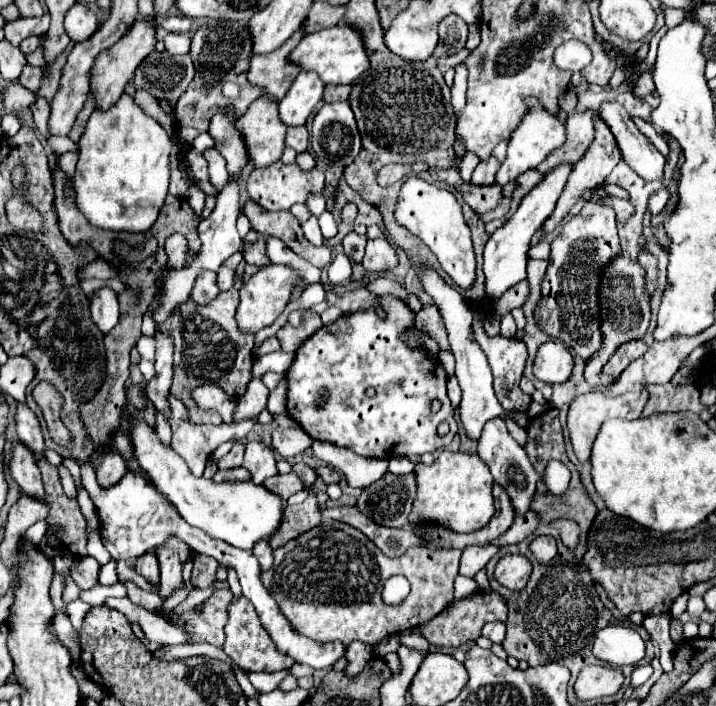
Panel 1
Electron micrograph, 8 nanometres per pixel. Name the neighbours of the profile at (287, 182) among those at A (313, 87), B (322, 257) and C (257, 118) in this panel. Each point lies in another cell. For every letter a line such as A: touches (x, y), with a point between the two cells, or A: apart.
A: apart
B: touches (268, 208)
C: touches (268, 164)

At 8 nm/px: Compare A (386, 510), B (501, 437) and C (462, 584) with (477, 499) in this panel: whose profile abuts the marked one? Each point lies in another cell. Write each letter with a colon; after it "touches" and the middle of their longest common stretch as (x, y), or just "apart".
A: touches (415, 497)
B: touches (487, 466)
C: apart

